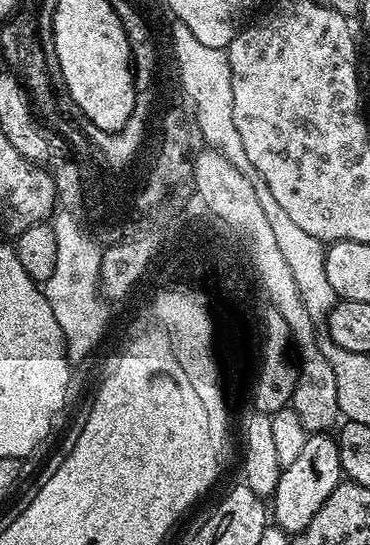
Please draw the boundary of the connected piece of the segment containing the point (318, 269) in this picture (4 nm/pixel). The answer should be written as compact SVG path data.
M175 21L170 34L174 37L174 47L172 53L176 60L190 62L192 70L198 70L198 103L195 108L195 120L198 122L201 141L206 141L205 145L211 150L217 150L231 162L244 176L251 178L252 188L256 188L256 197L260 199L260 205L264 208L264 216L268 216L268 224L272 228L273 235L276 236L276 244L280 247L280 253L284 255L284 261L288 264L288 269L292 272L292 277L296 280L296 288L300 290L300 300L304 300L304 308L308 308L310 315L316 320L325 319L335 302L339 301L336 292L332 292L332 284L328 284L328 275L324 273L324 260L326 259L326 246L316 236L308 236L308 232L303 232L290 217L288 212L284 212L284 207L272 197L272 191L268 189L268 184L264 184L264 176L256 172L252 160L244 152L244 144L240 141L240 132L236 132L236 120L232 120L232 72L228 60L222 58L214 51L205 50L199 46L196 36L192 36L192 31L183 22Z

